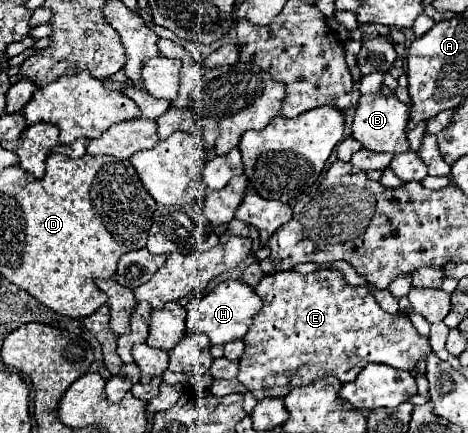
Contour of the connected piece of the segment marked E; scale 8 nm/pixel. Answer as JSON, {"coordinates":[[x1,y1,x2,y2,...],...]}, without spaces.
{"coordinates":[[320,269,308,275,296,271,280,271,266,275,256,287,262,309,252,317,252,325,244,335,244,355,240,359,238,381,246,385,256,399,284,397,292,387,310,385,318,377,332,375,342,383,354,381,366,363,386,363,396,369,412,371,418,359,430,353,428,339,420,337,408,315,390,315,380,309,366,287,350,287,338,271]]}

